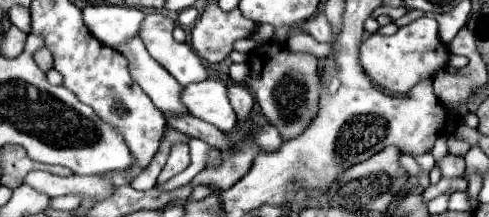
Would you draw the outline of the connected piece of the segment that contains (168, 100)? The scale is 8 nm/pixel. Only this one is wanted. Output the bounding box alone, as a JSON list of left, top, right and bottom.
[116,36,188,114]

